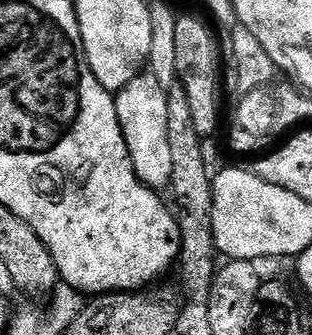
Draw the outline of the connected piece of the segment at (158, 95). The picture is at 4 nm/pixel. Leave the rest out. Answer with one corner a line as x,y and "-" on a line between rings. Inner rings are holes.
140,74
133,78
119,92
114,93
115,105
117,106
117,118
121,122
121,134
125,138
125,146
129,146
129,154
133,162
133,170
141,178
141,182
147,187
163,190
170,185
173,161
169,158
169,138
167,137
167,109
168,89
157,82
157,78
150,74

